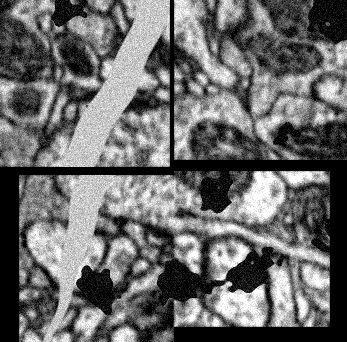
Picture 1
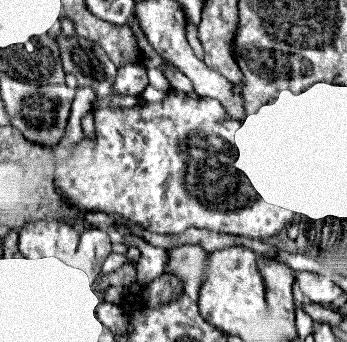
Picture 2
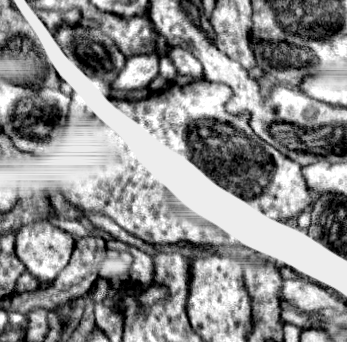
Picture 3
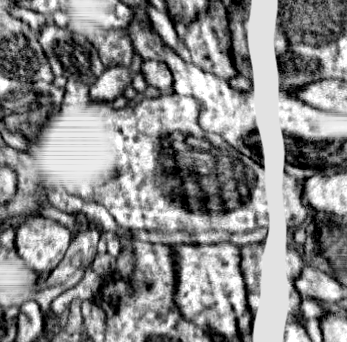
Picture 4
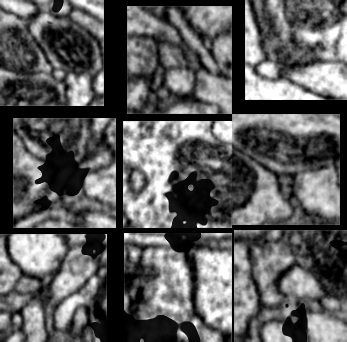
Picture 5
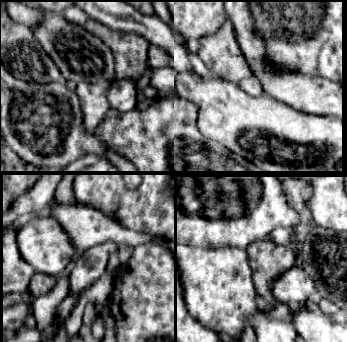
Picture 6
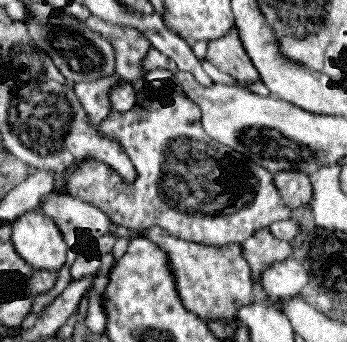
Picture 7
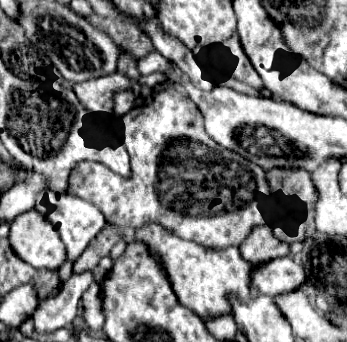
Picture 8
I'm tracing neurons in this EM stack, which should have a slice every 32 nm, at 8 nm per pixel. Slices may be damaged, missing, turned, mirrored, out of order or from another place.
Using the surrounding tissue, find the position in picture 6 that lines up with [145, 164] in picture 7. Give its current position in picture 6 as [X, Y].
[146, 166]

